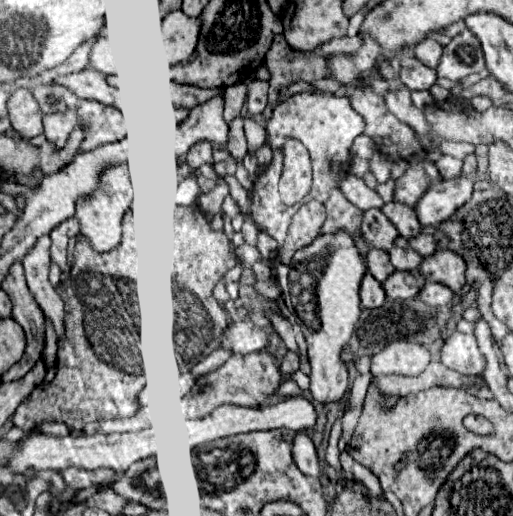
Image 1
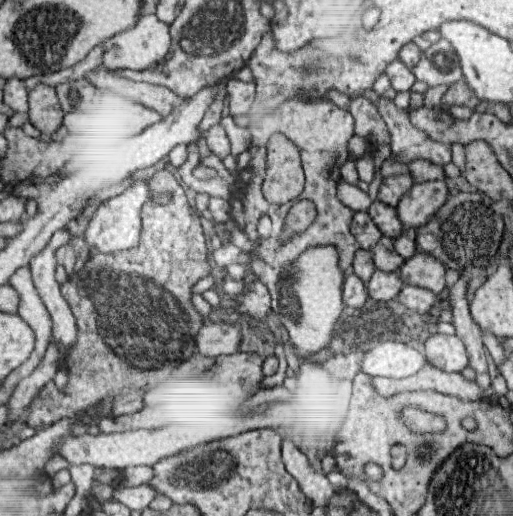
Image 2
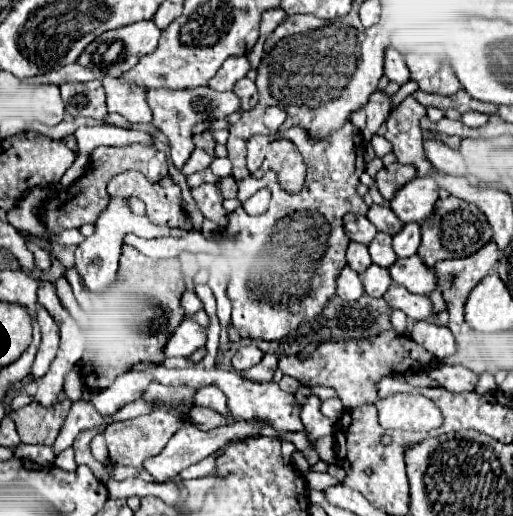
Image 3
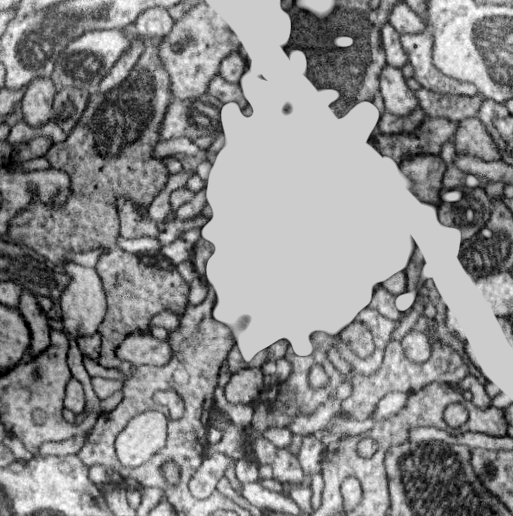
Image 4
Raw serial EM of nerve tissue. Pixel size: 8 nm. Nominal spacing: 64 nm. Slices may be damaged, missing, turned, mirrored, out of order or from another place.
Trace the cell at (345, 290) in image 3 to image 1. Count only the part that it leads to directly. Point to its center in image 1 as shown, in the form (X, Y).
(373, 296)

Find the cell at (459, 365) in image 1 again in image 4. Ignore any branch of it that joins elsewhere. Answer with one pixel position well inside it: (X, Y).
(417, 346)

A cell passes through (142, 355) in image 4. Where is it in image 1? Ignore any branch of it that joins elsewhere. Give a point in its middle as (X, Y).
(240, 338)

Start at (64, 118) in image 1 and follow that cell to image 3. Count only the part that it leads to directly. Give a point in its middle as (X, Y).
(88, 138)

